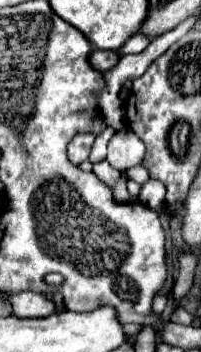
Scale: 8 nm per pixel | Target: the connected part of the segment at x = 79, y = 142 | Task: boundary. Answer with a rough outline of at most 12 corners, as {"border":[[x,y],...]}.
{"border":[[75,135],[69,143],[69,161],[81,165],[89,157],[95,135]]}

